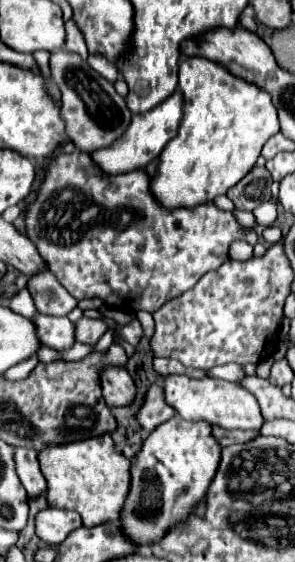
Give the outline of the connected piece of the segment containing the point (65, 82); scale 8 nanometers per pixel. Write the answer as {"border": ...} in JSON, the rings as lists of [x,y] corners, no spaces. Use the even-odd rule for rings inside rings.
{"border":[[[60,49],[50,55],[50,77],[62,91],[62,119],[66,123],[66,137],[76,145],[78,151],[96,151],[100,147],[108,147],[114,139],[118,139],[130,119],[124,97],[120,97],[110,81],[98,75],[78,53]]]}

